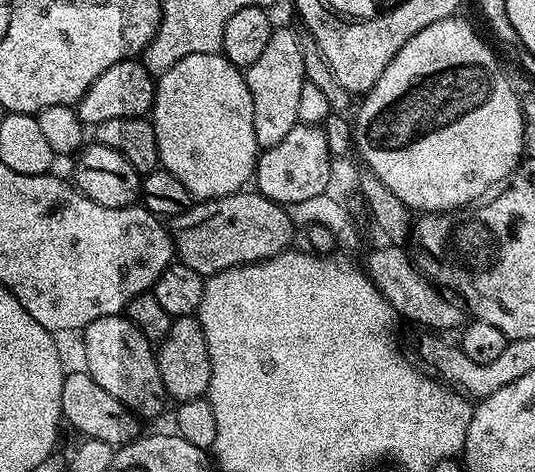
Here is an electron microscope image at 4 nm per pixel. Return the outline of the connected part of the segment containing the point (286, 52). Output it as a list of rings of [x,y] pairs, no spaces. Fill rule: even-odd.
[[[273,29],[270,41],[258,60],[247,67],[250,96],[254,100],[254,140],[260,150],[282,144],[290,128],[298,125],[298,100],[305,84],[302,48],[297,31]]]

